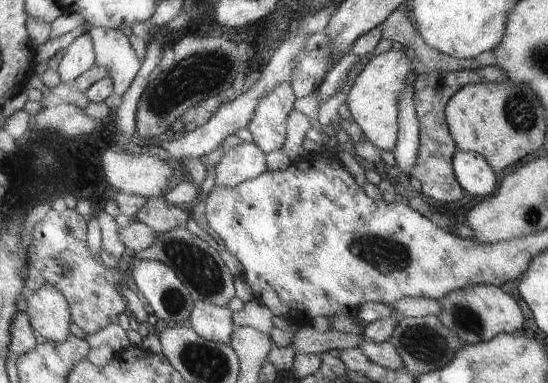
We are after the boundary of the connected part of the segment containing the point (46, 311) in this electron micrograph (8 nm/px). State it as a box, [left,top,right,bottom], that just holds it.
[20,285,74,343]

